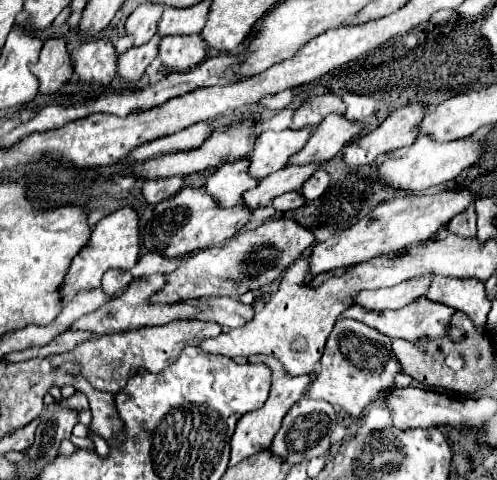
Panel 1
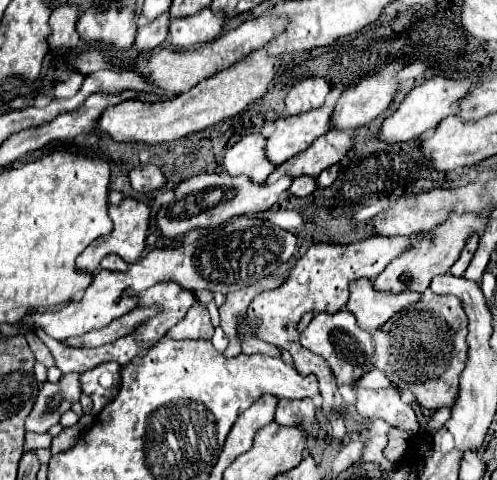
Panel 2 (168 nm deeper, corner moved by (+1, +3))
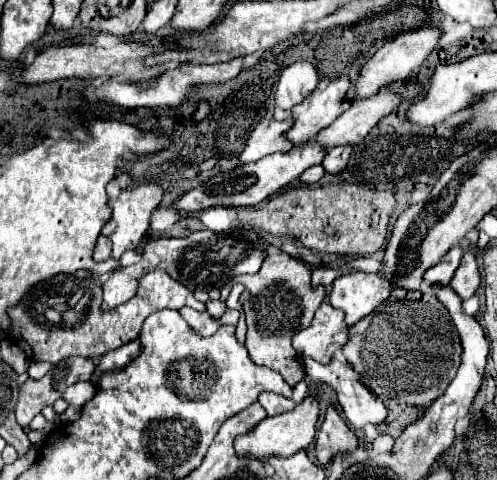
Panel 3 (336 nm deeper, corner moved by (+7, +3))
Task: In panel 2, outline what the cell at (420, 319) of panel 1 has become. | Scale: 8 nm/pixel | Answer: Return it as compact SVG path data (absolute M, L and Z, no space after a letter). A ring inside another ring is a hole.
M371 280L351 282L349 290L351 290L351 296L349 296L347 308L355 314L359 328L367 332L375 332L393 314L407 308L415 300L421 300L421 294L417 292L377 290Z

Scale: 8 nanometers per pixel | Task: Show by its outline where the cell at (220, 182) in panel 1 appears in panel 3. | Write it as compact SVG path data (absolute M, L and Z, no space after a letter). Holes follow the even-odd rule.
M291 118L277 122L277 120L261 120L255 130L251 132L249 140L245 142L245 150L239 156L239 162L257 162L275 152L289 152L293 144L283 138L283 132L289 130Z

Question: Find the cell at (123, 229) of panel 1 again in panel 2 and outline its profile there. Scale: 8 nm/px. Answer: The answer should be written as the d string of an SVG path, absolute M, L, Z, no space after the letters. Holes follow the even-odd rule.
M123 198L119 202L119 206L109 206L109 216L113 220L113 232L109 236L103 236L99 240L95 240L89 248L85 248L85 252L77 258L77 266L81 270L87 272L95 272L99 268L99 262L103 256L107 256L109 252L119 254L127 264L133 264L135 260L141 258L143 250L145 250L145 238L147 238L147 230L149 230L149 218L151 218L151 206L135 200L135 198Z

